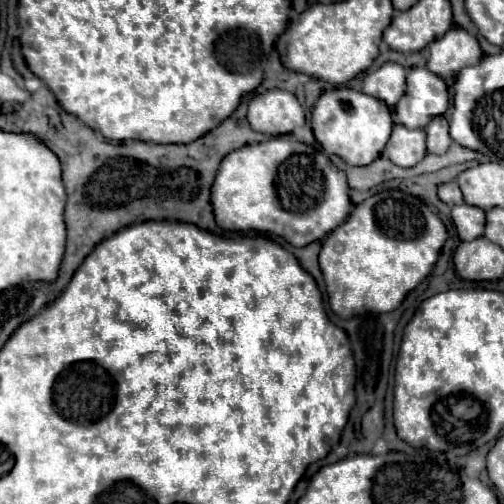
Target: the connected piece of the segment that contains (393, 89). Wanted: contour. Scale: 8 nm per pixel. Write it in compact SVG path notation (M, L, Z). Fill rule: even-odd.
M386 62L376 72L370 72L364 76L362 92L394 108L398 98L402 98L402 94L406 92L406 68L394 62Z

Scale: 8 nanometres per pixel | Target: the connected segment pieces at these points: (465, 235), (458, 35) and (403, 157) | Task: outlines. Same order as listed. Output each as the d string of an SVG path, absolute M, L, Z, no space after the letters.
M460 204L452 208L452 220L456 224L460 240L470 240L470 238L480 238L484 234L484 224L486 216L482 208L470 206L470 204Z
M462 28L448 30L442 38L428 46L428 70L444 80L456 78L456 74L466 66L476 66L482 58L480 44Z
M396 124L384 148L384 154L396 166L416 166L426 156L426 132L410 130L406 126Z

